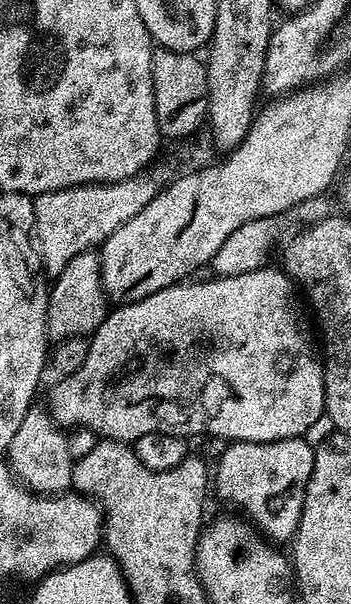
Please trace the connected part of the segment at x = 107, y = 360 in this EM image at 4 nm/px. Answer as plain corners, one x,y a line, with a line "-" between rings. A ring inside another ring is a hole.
264,266
253,270
251,273
237,274
236,277
220,276
218,278
212,278
213,280
203,280
200,284
191,284
195,282
180,282
173,285
171,288
157,290
157,294
149,294
149,298
145,298
144,300
132,300
130,304
121,304
112,307
110,311
108,311
107,317
101,322
101,326
97,326
97,330
92,332
89,337
91,342
91,345
89,346
89,355
85,358
85,363
81,365
81,370
77,370
77,374
73,374
72,376
63,376
62,378
59,378
59,381
52,386
51,393
48,394
47,401
45,401
47,411
50,412
51,417
54,418
56,424
64,430
88,428
89,430
93,430
101,438
117,440
120,442
134,442
137,438
141,438
145,434
153,434
154,432
178,436
180,438
192,438
191,436
220,436
220,438
223,439
223,442
238,442
241,440
244,440
245,442
273,442
274,440
289,440
302,437
309,430
309,426
313,426
313,422
317,422
317,418
321,418
325,415
325,409
323,407
323,403
325,402
323,362
320,353
317,351
316,337
315,340
311,337
311,328
307,325
306,318
303,317
304,305
297,295
296,285
286,272
280,270
278,267
275,268

